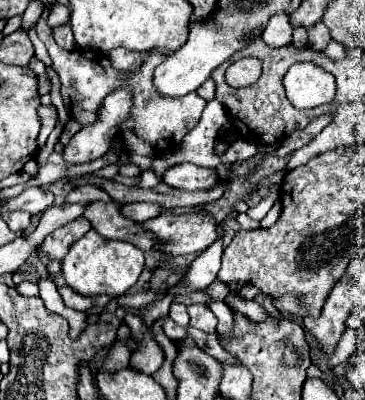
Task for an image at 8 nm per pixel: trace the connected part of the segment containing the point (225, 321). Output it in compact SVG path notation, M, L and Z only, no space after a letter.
M212 302L212 312L218 318L218 338L220 340L232 340L232 326L234 326L234 314L224 302Z

